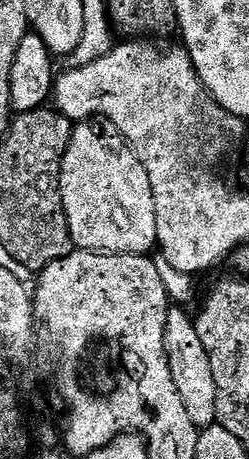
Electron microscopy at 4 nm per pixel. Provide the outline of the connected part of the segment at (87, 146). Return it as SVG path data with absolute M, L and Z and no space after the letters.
M94 118L74 127L67 154L63 154L61 163L61 197L63 210L67 214L67 226L78 249L118 256L143 256L157 248L155 198L151 194L151 178L137 153L130 148L129 141L109 120Z

